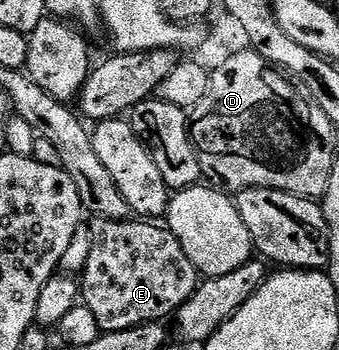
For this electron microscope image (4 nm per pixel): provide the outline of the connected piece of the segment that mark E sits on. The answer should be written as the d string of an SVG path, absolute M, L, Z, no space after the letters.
M140 218L100 220L91 225L90 262L86 262L79 285L83 307L90 310L101 333L121 332L143 324L167 321L167 316L169 319L196 293L198 273L190 258L186 258L186 250L182 250L178 238L174 238L167 227L160 225L159 228L158 225Z

